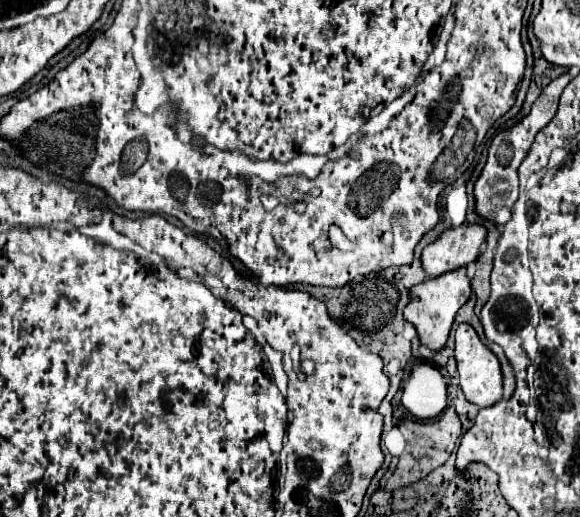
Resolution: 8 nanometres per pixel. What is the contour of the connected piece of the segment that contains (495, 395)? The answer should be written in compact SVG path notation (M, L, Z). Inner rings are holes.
M460 323L456 329L456 349L454 349L456 361L458 361L458 375L460 375L460 387L468 401L476 403L478 407L490 407L492 403L502 399L502 373L500 363L496 355L480 341L476 329L468 323Z

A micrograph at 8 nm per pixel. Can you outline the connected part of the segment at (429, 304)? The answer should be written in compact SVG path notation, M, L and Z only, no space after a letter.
M466 267L448 271L442 277L426 279L424 283L418 283L410 289L410 303L404 309L404 317L416 327L420 341L428 349L438 351L444 347L444 343L448 339L450 327L454 323L454 315L468 301L470 293L472 293L472 289L470 289L470 279L466 275Z

